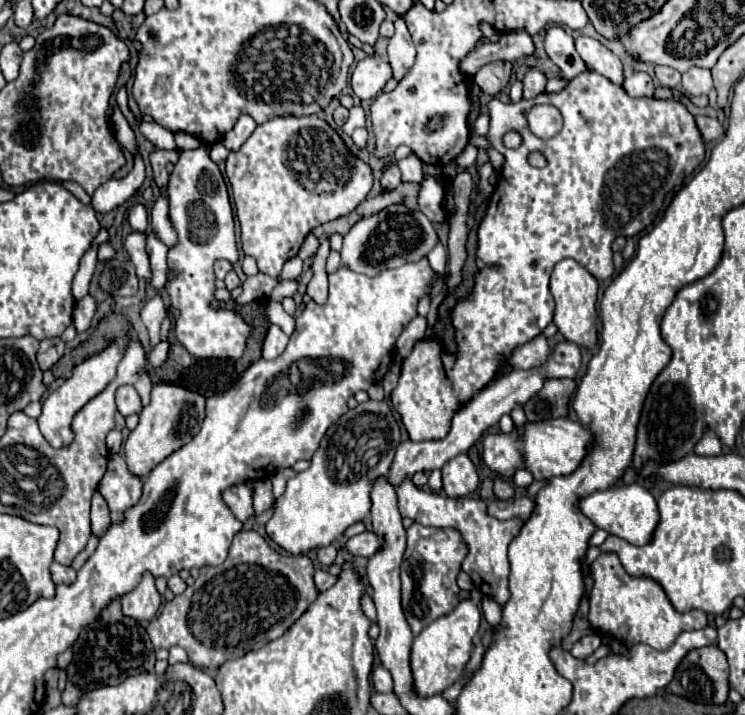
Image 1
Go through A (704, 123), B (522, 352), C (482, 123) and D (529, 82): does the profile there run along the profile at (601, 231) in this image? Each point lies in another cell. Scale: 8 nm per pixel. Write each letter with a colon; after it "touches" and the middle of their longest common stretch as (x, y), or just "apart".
A: touches (698, 129)
B: touches (522, 344)
C: touches (488, 123)
D: touches (535, 96)

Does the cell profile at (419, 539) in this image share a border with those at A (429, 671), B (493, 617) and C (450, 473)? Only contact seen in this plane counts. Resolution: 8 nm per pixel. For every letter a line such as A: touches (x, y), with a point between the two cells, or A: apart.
A: touches (436, 619)
B: apart
C: apart

